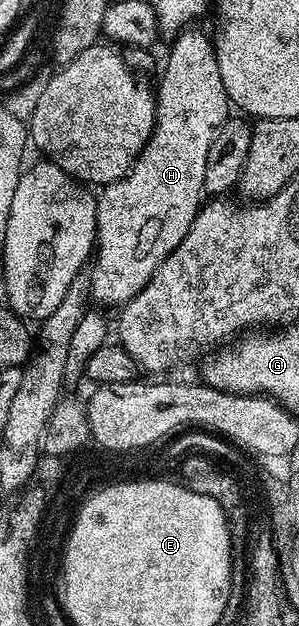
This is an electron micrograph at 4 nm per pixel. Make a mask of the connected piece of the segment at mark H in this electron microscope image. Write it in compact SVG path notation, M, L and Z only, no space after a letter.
M188 26L174 37L175 45L167 56L167 65L155 92L155 129L142 154L126 176L106 185L100 191L103 193L98 193L95 202L95 247L93 263L89 268L89 296L94 303L96 300L99 304L122 306L141 294L149 278L153 278L157 266L161 266L167 255L181 246L181 238L189 234L189 226L193 226L199 209L205 203L203 183L209 146L213 146L217 130L221 130L232 115L233 105L227 98L225 82L221 82L221 66L217 66L212 37L195 27L199 26Z

